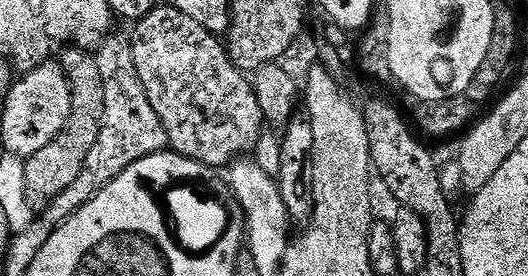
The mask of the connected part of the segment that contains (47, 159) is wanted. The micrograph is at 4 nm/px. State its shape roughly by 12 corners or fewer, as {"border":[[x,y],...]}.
{"border":[[67,46],[72,109],[26,160],[24,193],[45,211],[80,177],[106,117],[104,77]]}

